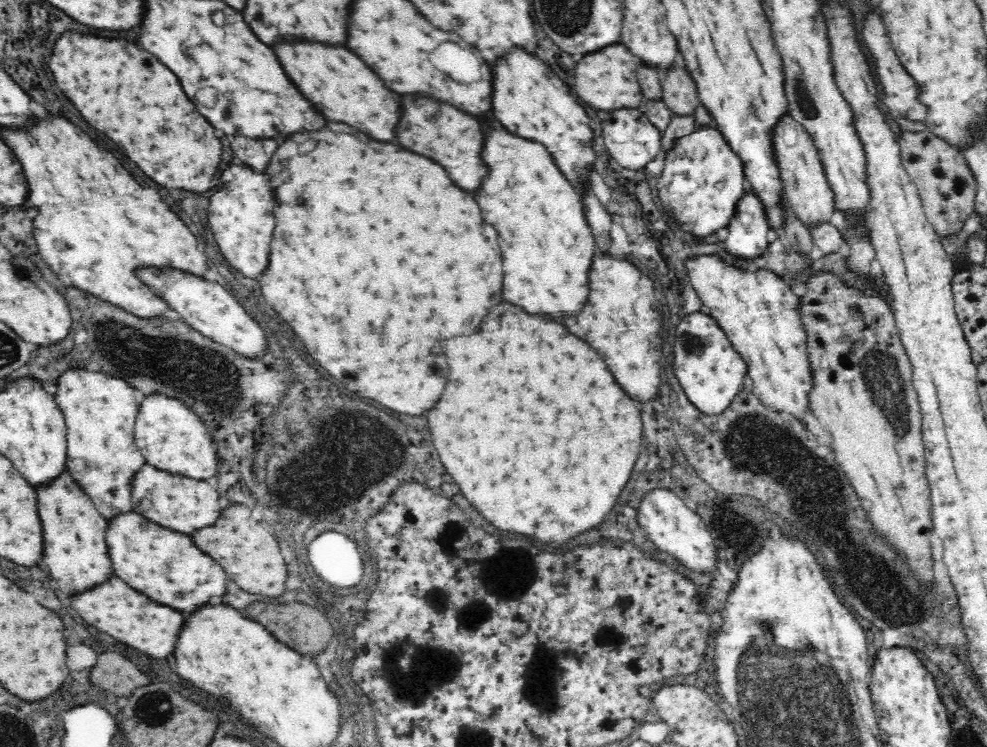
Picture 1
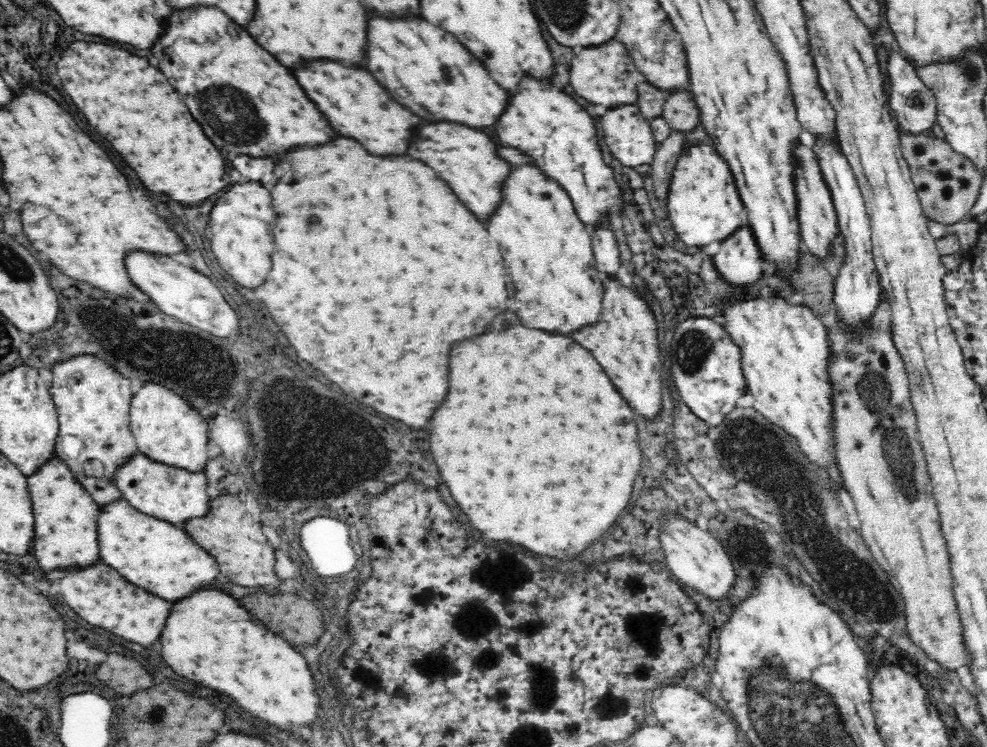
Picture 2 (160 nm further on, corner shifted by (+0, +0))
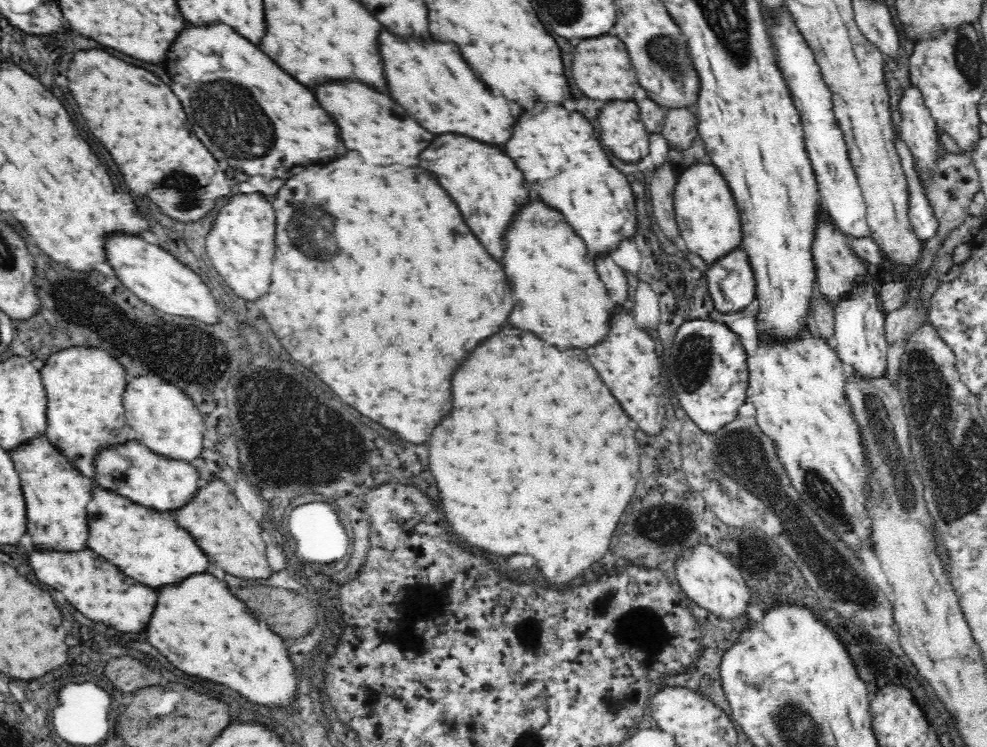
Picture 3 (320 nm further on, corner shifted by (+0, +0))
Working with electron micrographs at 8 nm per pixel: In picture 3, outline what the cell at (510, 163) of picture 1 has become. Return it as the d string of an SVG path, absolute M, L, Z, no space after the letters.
M530 196L528 202L518 207L504 232L504 240L504 272L516 280L510 282L514 298L510 320L518 328L530 330L562 350L566 346L586 348L598 342L608 330L611 308L615 304L596 274L594 255L566 221L566 215L542 198Z

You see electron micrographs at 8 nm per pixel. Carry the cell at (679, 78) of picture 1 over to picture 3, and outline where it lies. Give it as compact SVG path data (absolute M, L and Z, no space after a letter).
M687 106L667 108L661 132L670 148L683 151L691 147L697 136L698 123L697 115Z

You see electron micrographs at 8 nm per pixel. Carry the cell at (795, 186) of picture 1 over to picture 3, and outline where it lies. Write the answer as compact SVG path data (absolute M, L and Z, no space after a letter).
M822 207L819 210L815 222L814 236L810 245L812 262L815 270L815 283L817 292L822 293L832 301L832 306L838 299L847 293L853 286L856 277L861 277L866 271L872 268L863 260L860 260L847 247L847 237L830 218L830 213Z

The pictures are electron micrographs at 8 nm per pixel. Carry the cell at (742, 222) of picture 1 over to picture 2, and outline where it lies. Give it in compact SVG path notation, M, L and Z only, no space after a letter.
M746 223L745 226L740 225L732 234L729 234L723 241L721 241L719 252L714 255L714 263L722 277L728 278L736 286L744 286L742 290L750 290L749 286L761 275L762 264L764 264L764 256L762 256L762 249L756 241L754 229Z

